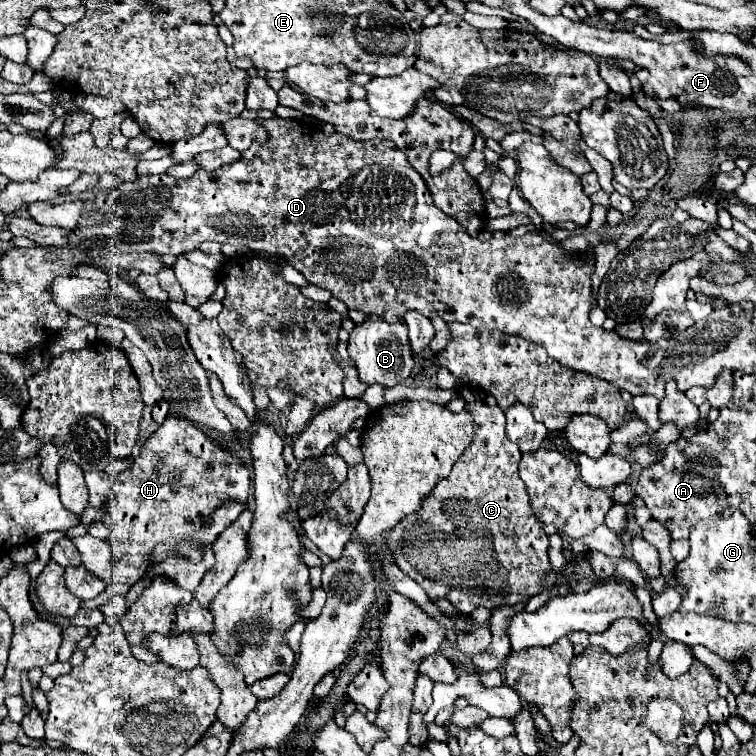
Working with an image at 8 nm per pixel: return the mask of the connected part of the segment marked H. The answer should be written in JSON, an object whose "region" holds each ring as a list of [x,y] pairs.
{"region":[[[168,414],[166,420],[160,424],[160,428],[148,438],[144,444],[140,456],[136,458],[134,466],[122,474],[114,476],[114,486],[110,490],[112,496],[112,506],[108,508],[108,514],[104,518],[106,526],[110,528],[108,544],[112,548],[112,590],[120,596],[126,596],[128,590],[140,580],[144,574],[150,554],[156,544],[166,542],[168,538],[174,536],[186,536],[196,532],[204,520],[212,514],[214,508],[218,508],[226,500],[236,500],[236,502],[246,502],[250,496],[250,474],[248,470],[232,462],[232,456],[224,454],[224,448],[216,444],[200,426]]]}

